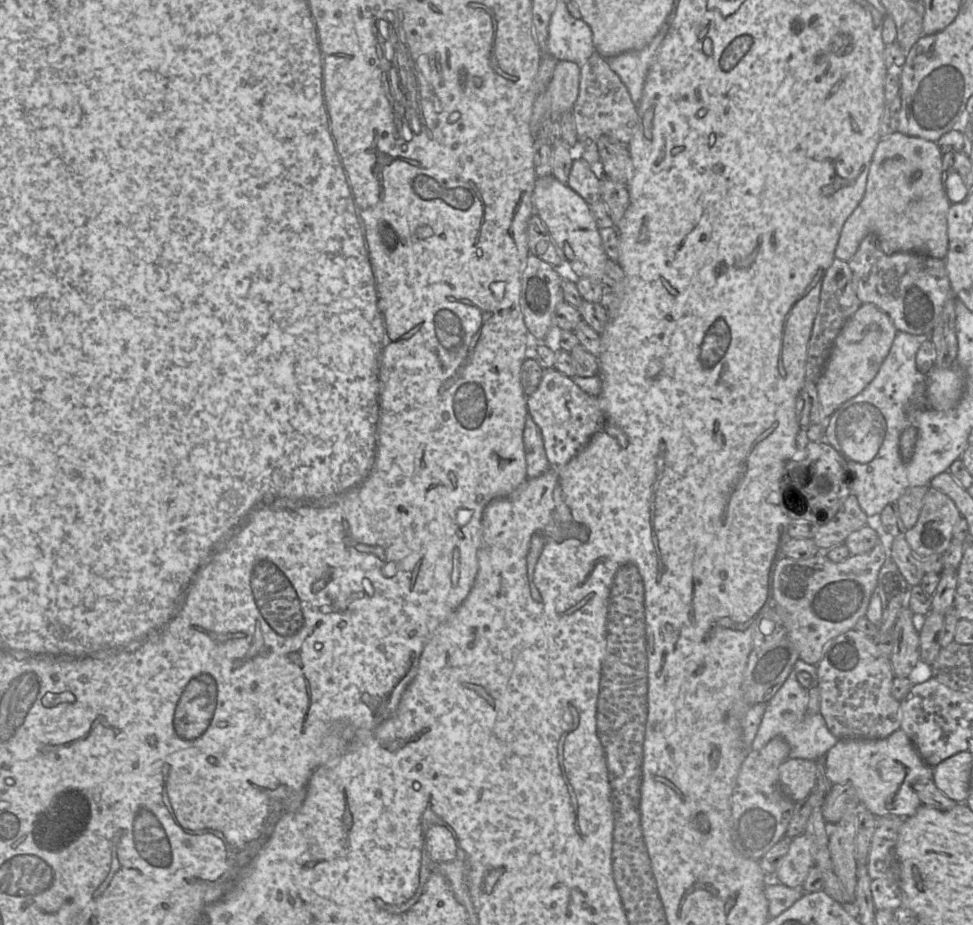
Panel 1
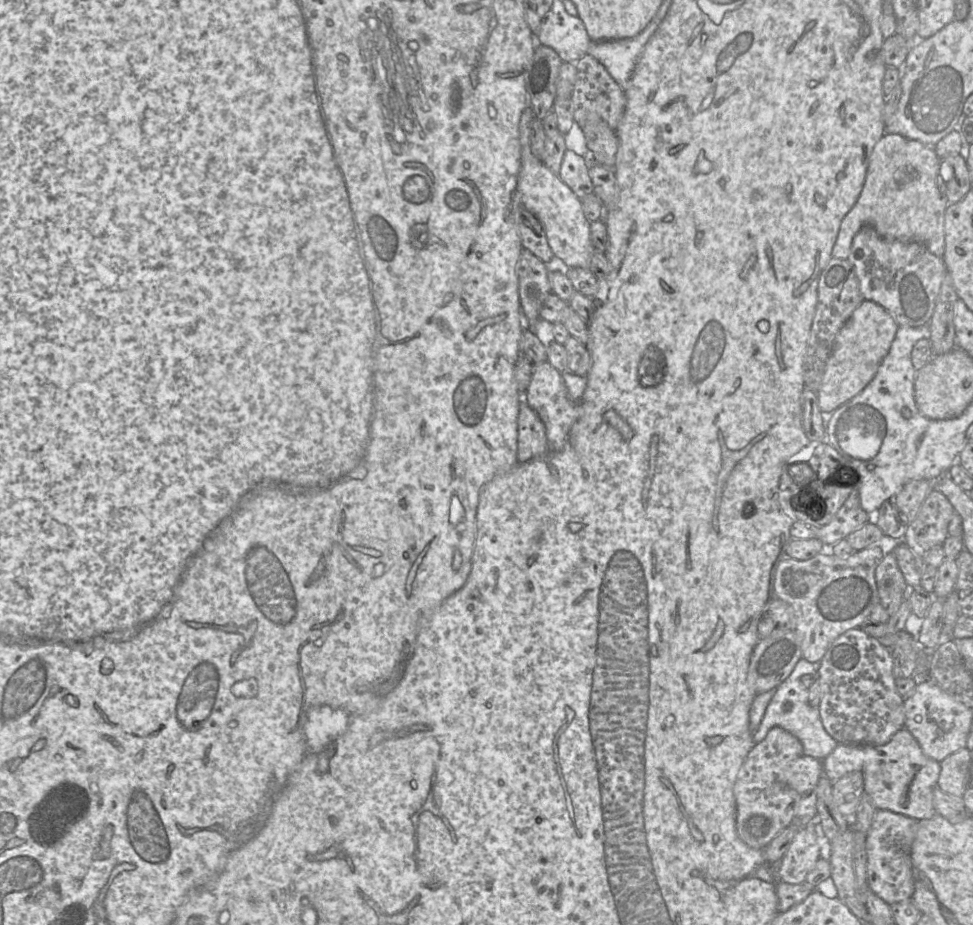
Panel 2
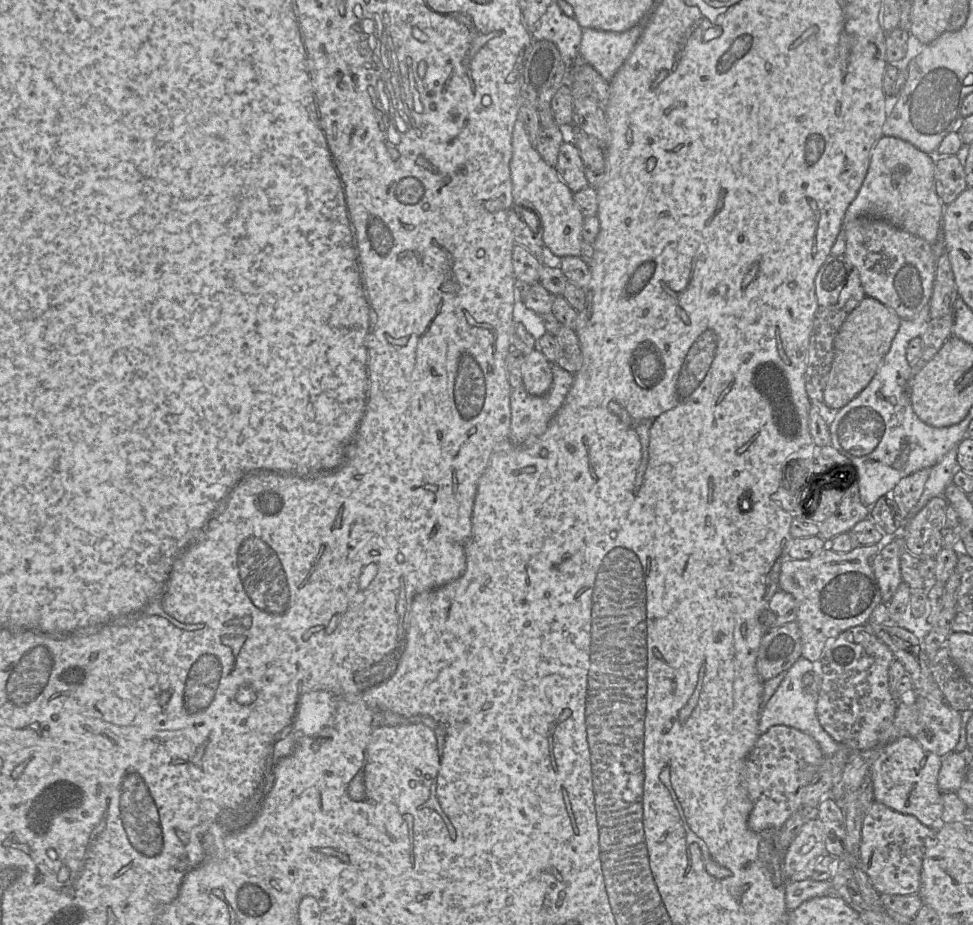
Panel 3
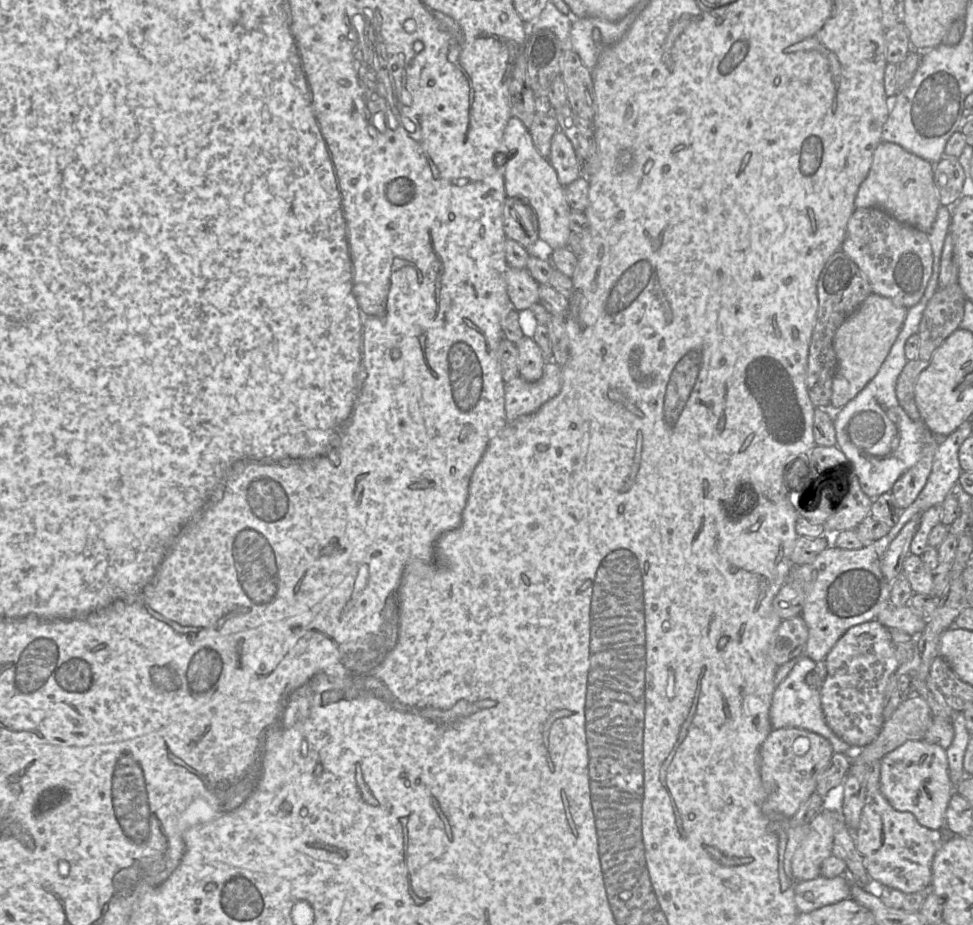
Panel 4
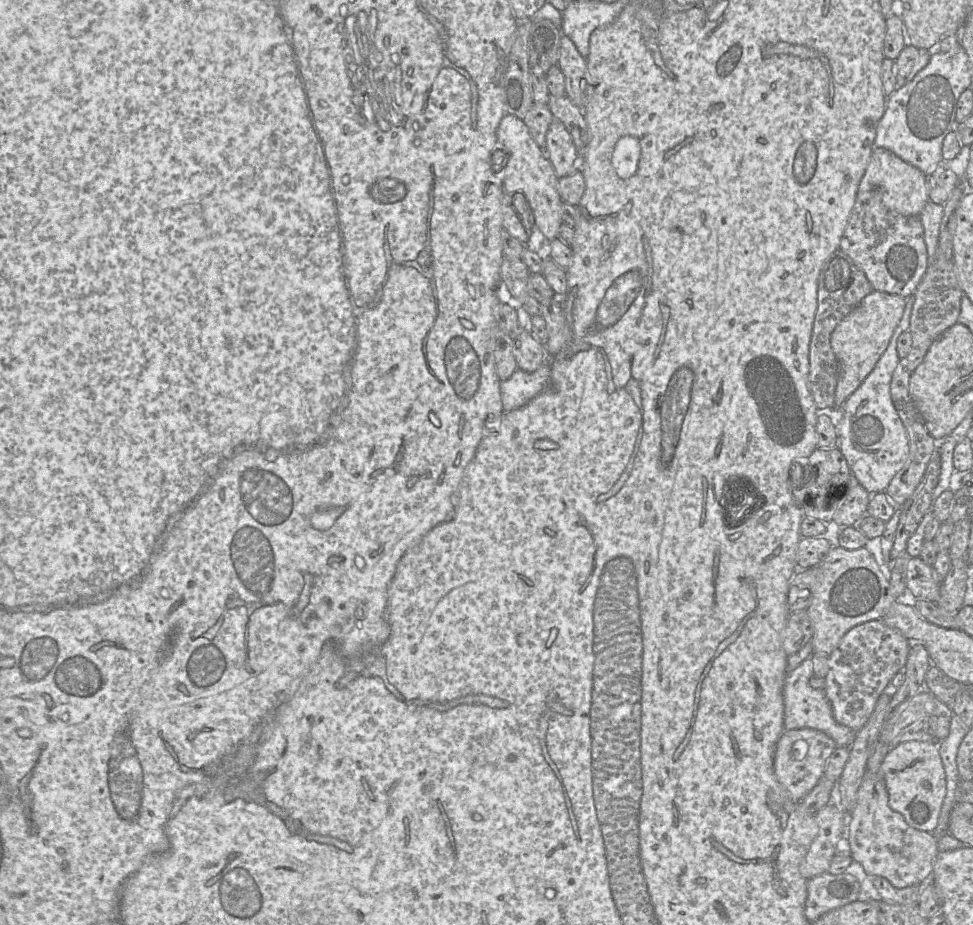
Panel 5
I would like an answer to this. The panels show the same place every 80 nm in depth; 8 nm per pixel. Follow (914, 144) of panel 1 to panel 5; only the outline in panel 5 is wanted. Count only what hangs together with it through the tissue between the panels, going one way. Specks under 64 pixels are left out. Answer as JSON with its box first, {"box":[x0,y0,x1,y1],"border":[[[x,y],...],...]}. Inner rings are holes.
{"box":[857,147,930,216],"border":[[[880,147],[874,148],[857,193],[868,191],[880,191],[883,204],[903,216],[919,216],[930,200],[926,175],[890,150]]]}

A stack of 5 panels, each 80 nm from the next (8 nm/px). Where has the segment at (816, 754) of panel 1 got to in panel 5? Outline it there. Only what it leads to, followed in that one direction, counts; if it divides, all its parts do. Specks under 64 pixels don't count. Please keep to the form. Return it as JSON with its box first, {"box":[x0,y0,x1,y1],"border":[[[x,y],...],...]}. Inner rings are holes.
{"box":[783,658,857,748],"border":[[[807,658],[794,670],[787,673],[783,686],[784,730],[802,728],[820,730],[831,737],[837,747],[849,748],[854,741],[857,731],[836,722],[825,691],[821,688],[813,688],[809,684],[809,679],[813,675],[813,662],[811,658]]]}

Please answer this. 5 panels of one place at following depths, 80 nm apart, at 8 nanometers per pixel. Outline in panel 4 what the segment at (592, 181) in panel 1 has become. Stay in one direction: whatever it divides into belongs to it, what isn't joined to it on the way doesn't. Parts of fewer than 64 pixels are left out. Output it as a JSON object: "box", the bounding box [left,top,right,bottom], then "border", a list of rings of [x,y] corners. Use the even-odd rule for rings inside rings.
{"box":[548,130,580,187],"border":[[[558,130],[551,139],[548,161],[555,169],[563,187],[580,177],[578,160],[572,143],[561,130]]]}

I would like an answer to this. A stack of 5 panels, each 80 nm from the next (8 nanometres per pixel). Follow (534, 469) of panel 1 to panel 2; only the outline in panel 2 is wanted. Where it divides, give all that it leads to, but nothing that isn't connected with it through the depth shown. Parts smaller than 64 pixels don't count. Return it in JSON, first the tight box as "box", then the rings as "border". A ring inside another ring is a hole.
{"box":[517,395,548,463],"border":[[[523,395],[520,402],[517,418],[518,438],[517,438],[517,458],[519,463],[526,463],[536,457],[541,457],[548,451],[548,442],[545,425],[539,416],[532,410],[524,400]]]}

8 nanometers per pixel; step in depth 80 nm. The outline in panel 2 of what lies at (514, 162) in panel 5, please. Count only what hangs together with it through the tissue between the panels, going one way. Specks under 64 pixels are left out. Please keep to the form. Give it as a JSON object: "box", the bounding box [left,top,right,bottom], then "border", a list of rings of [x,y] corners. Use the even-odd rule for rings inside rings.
{"box":[517,107,595,268],"border":[[[527,107],[521,114],[518,130],[521,146],[521,164],[517,188],[522,208],[532,212],[541,222],[553,254],[564,261],[569,268],[591,266],[595,248],[591,241],[590,222],[583,213],[580,198],[536,156],[530,145],[534,113]]]}

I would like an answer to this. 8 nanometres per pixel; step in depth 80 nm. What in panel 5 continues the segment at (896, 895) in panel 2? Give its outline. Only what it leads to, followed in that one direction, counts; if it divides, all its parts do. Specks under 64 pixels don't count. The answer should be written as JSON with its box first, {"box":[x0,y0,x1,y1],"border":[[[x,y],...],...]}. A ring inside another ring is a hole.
{"box":[842,764,938,888],"border":[[[867,764],[858,789],[856,805],[847,814],[845,846],[842,848],[849,851],[853,861],[858,863],[867,875],[883,877],[896,888],[923,885],[927,882],[932,876],[933,864],[938,853],[937,839],[932,833],[909,826],[900,813],[890,808],[881,767],[878,772],[870,772]]]}

